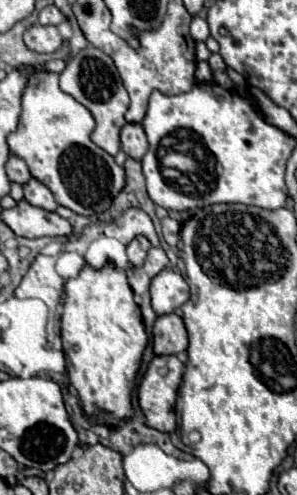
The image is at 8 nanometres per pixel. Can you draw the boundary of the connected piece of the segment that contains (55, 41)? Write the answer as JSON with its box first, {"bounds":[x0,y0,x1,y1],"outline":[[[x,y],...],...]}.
{"bounds":[23,24,63,54],"outline":[[[33,24],[25,34],[23,34],[25,46],[33,52],[45,52],[51,54],[55,52],[61,44],[63,38],[59,36],[55,26],[41,26],[41,24]]]}

